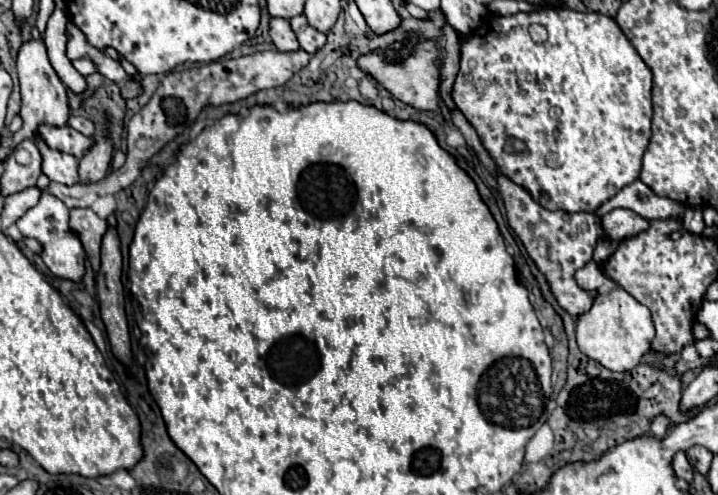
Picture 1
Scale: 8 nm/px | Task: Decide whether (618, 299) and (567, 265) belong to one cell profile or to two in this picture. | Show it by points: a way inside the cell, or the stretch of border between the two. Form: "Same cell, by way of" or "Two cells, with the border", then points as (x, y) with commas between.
Two cells, with the border (577, 319), (587, 314), (587, 311), (590, 311), (590, 308), (593, 306), (593, 296), (578, 286), (575, 273), (582, 266), (593, 260)

